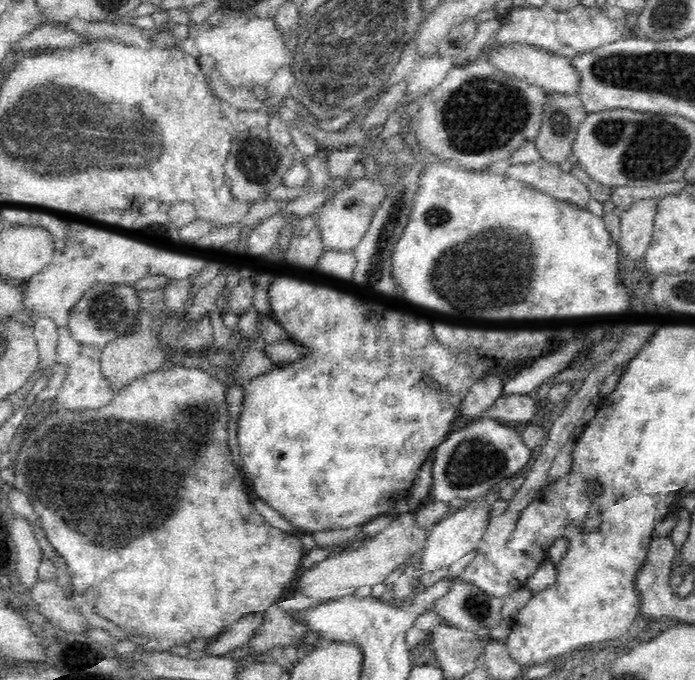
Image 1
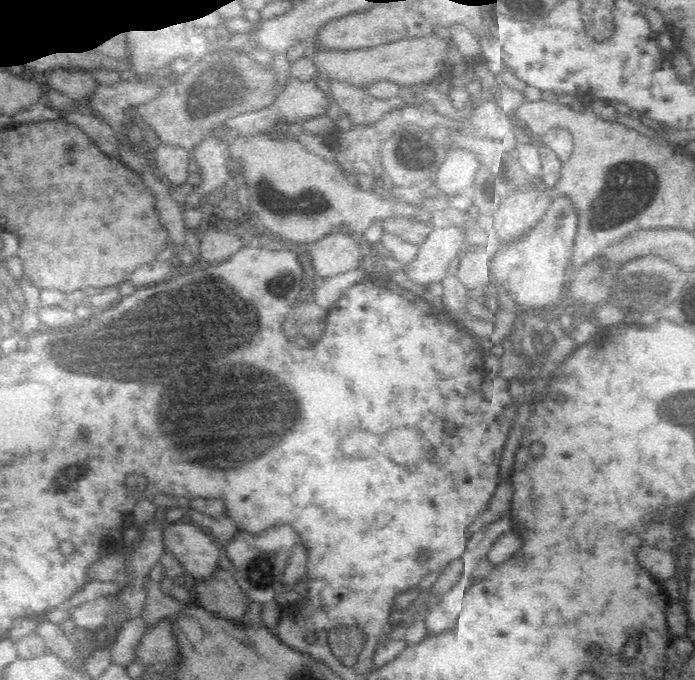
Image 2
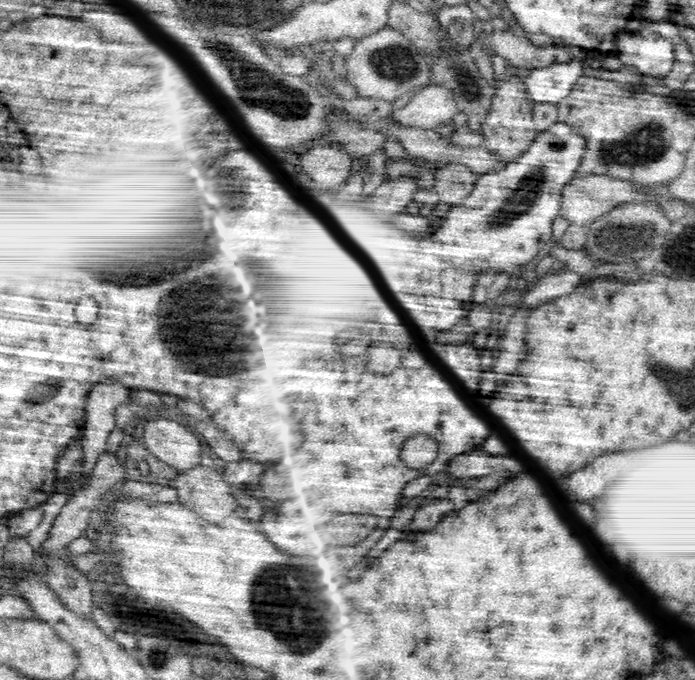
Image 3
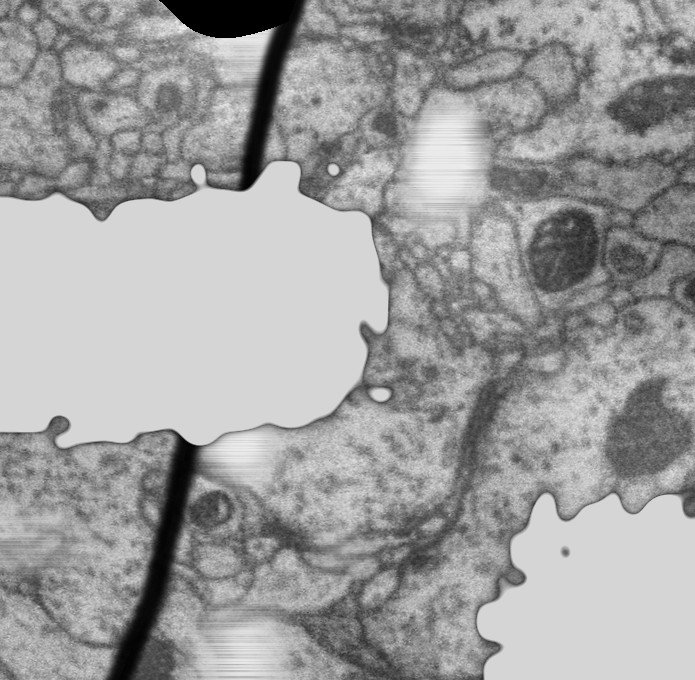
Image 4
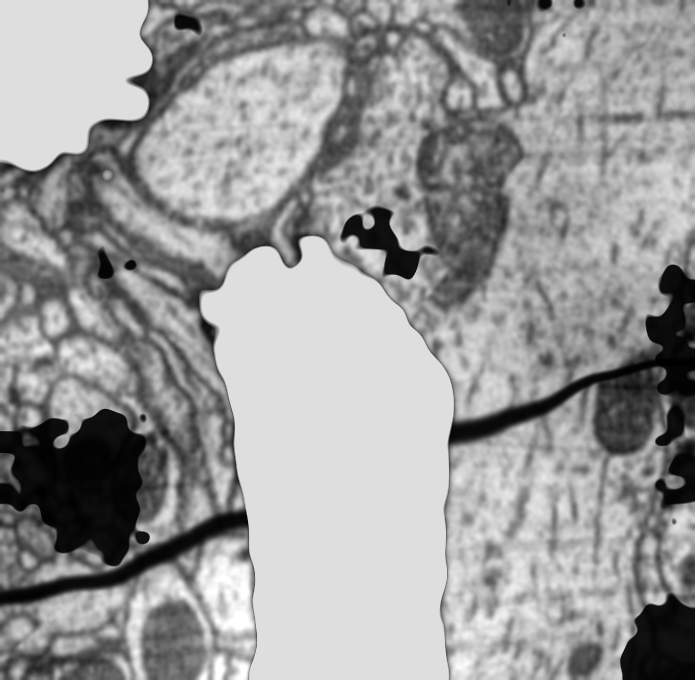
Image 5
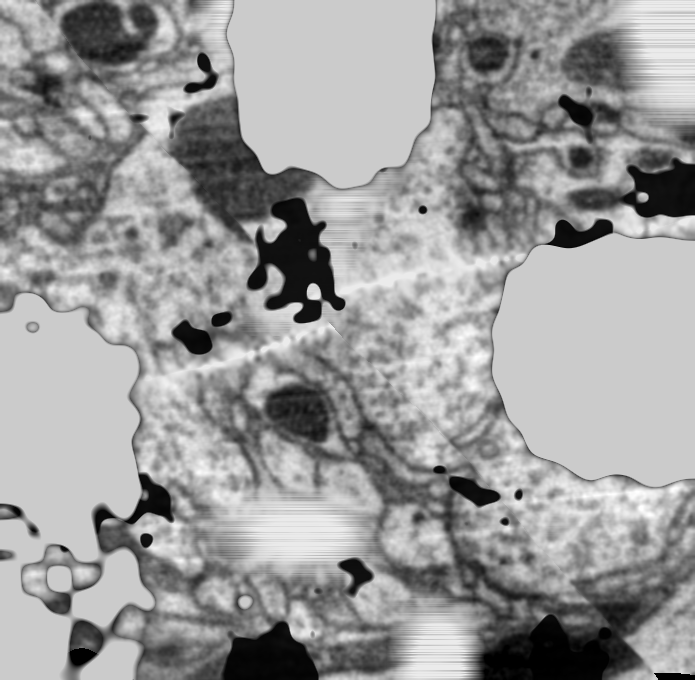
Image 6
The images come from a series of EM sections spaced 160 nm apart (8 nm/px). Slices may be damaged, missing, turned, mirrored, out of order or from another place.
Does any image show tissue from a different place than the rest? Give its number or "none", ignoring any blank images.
5

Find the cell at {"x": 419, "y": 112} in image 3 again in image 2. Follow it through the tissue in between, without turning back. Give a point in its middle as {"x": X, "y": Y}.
{"x": 460, "y": 167}

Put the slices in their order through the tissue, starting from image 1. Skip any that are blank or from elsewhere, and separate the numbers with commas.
1, 6, 4, 2, 3

